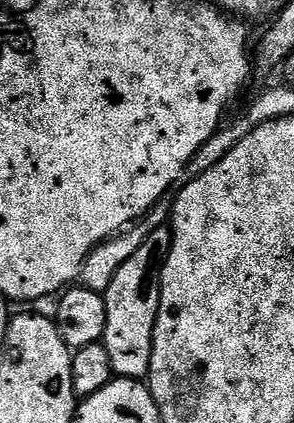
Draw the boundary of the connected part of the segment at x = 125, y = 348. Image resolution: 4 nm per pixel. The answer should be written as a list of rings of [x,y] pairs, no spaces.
[[[162,226],[148,232],[143,246],[139,246],[123,266],[119,266],[119,274],[111,278],[111,286],[107,286],[103,294],[107,306],[107,330],[103,343],[107,354],[111,354],[114,377],[139,381],[148,377],[155,322],[159,314],[161,271],[172,245],[172,227]]]

